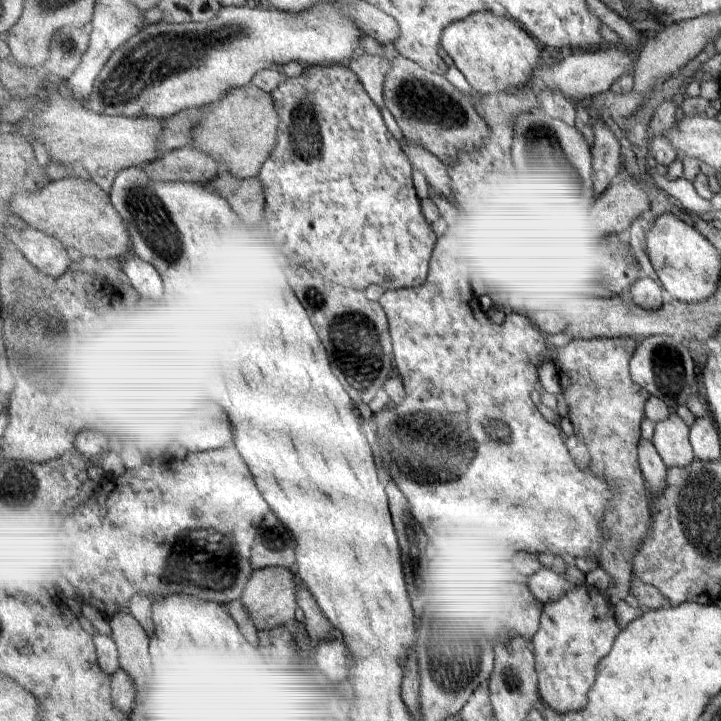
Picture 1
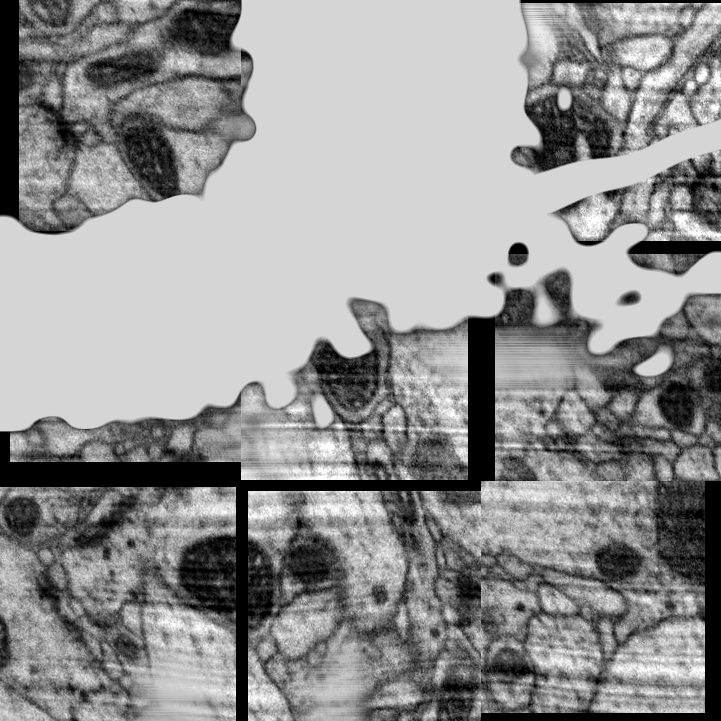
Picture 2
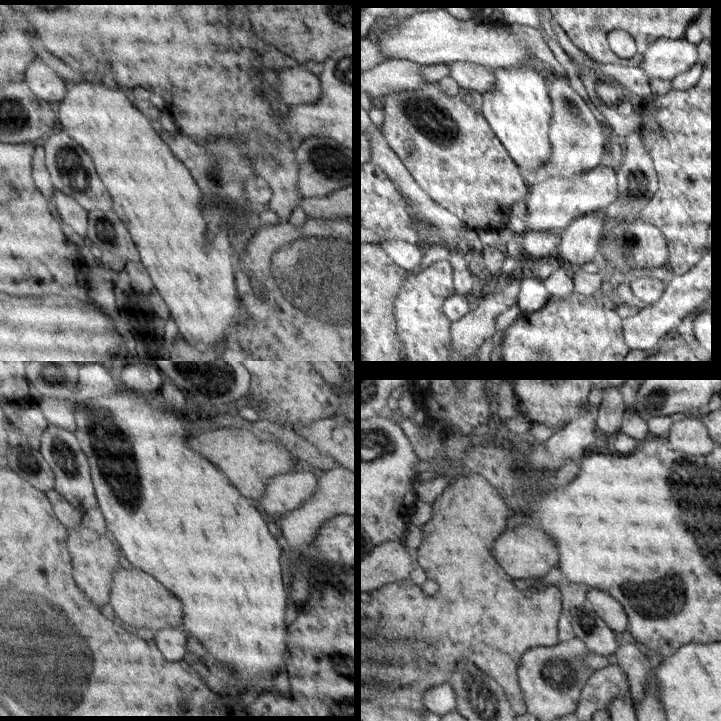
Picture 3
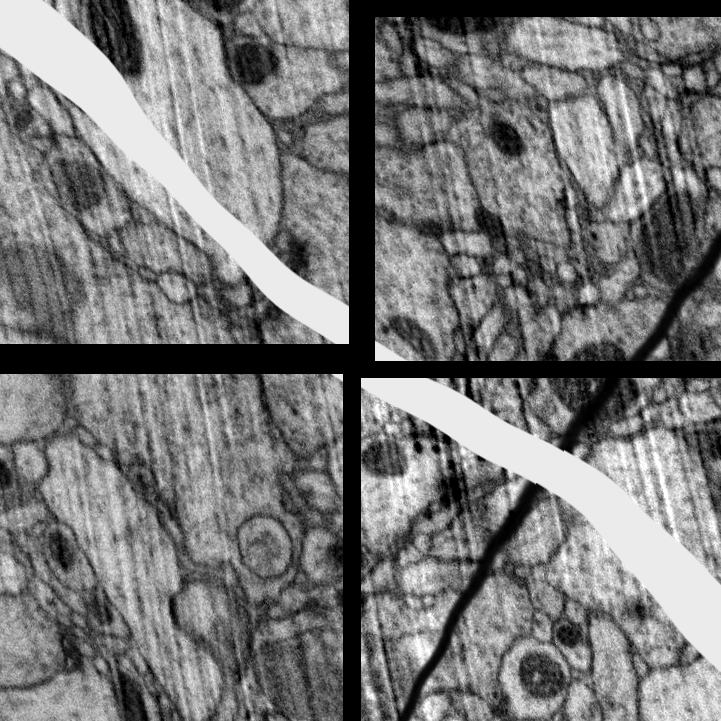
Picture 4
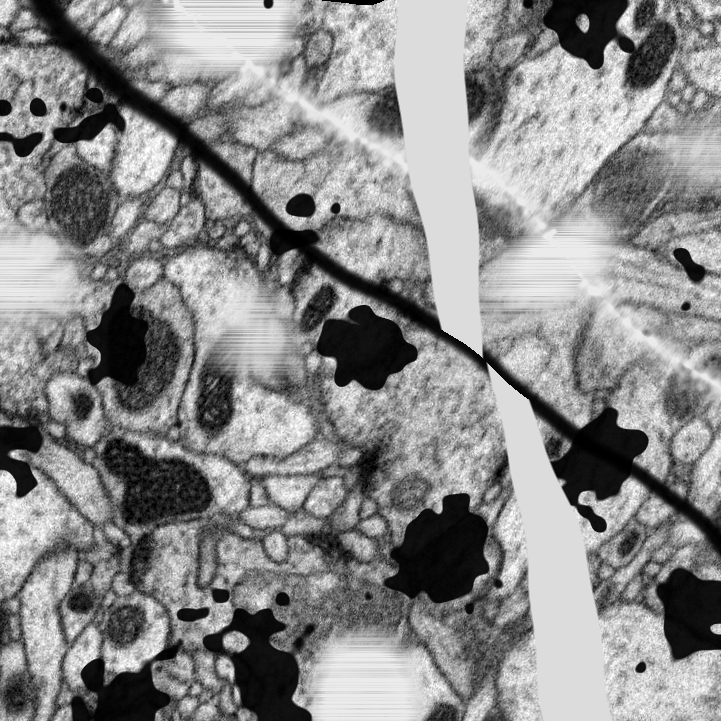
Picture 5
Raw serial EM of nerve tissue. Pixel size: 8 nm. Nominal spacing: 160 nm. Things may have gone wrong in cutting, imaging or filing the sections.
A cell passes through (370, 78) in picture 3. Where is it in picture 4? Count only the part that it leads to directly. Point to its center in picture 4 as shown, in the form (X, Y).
(480, 71)

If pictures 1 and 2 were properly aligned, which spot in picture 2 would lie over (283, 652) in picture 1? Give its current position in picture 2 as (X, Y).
(299, 692)

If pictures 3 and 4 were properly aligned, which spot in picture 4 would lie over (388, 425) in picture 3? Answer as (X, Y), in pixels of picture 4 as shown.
(389, 446)

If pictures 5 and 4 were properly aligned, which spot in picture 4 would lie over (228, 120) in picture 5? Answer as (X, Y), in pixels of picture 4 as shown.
(494, 110)

